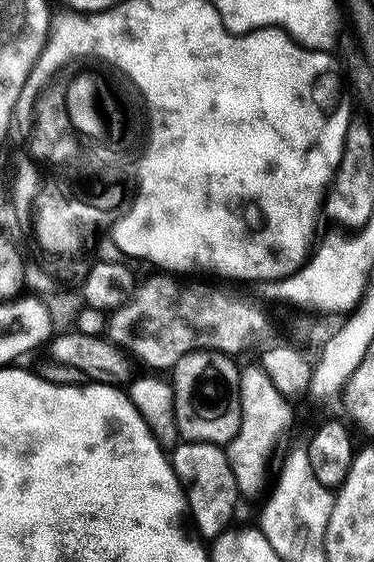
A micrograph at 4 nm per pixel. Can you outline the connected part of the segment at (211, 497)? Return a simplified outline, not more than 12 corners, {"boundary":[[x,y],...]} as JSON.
{"boundary":[[180,441],[169,458],[194,530],[215,540],[241,502],[226,450]]}

